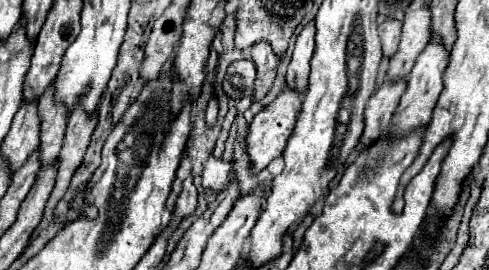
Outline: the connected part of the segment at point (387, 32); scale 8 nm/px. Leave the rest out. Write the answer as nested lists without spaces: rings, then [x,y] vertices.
[[[386,18],[378,26],[378,32],[380,32],[384,56],[392,56],[398,50],[398,42],[400,42],[400,34],[402,34],[402,22],[396,18]]]

